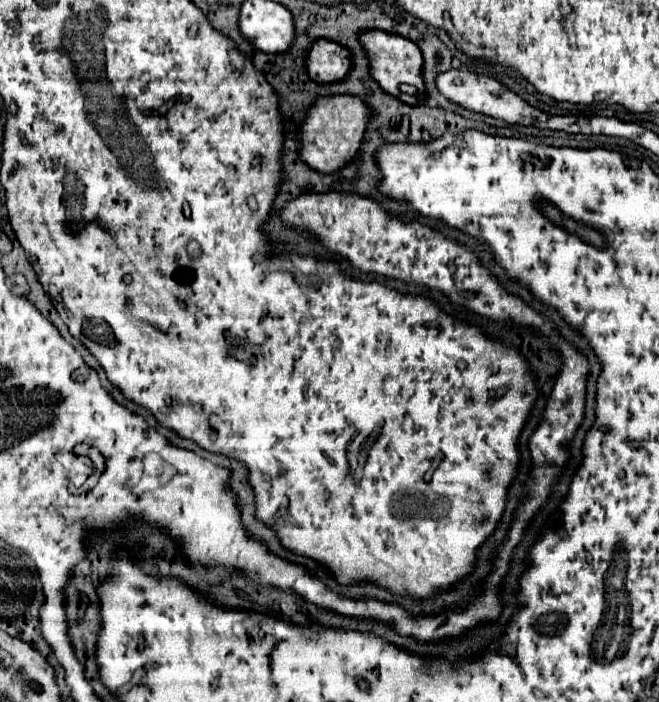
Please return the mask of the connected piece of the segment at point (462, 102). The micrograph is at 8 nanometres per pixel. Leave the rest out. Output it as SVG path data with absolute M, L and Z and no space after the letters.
M446 70L436 76L436 88L442 92L444 98L448 98L450 102L454 102L466 110L482 112L486 116L500 118L510 124L532 124L538 128L552 128L552 130L574 130L574 124L576 124L576 120L572 120L572 116L552 116L552 126L550 126L548 114L532 108L520 96L516 96L512 90L508 90L504 84L500 84L498 80L488 78L488 76L476 76L476 74L468 74L468 72L460 72L460 70Z

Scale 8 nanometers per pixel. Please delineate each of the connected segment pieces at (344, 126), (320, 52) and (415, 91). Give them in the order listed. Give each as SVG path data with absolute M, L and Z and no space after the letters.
M320 96L316 102L308 108L306 120L300 126L298 138L300 138L300 160L308 164L316 172L330 174L338 168L342 168L346 162L352 160L356 154L362 132L366 130L366 104L358 100L356 96Z
M318 38L306 52L304 64L308 76L316 82L326 84L342 80L342 76L346 76L346 72L350 70L350 52L346 52L340 44Z
M362 30L358 34L360 44L366 50L368 56L368 74L374 82L380 84L380 88L384 92L388 92L390 96L406 102L406 104L416 104L418 100L424 98L424 84L422 84L422 52L420 48L400 36L400 34L390 34L384 30Z

